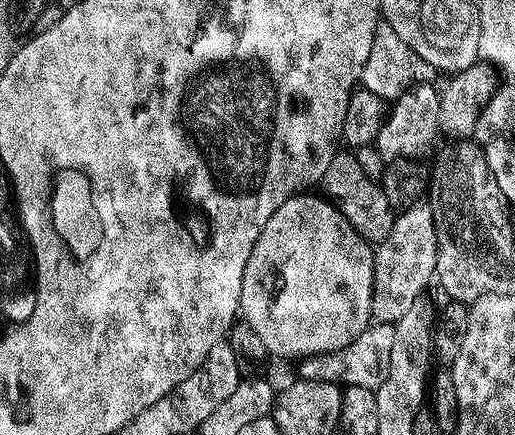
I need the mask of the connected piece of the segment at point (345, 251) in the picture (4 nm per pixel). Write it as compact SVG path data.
M302 192L288 198L275 216L267 220L259 240L255 240L243 268L239 314L263 340L266 351L281 360L300 360L312 354L331 354L342 350L355 333L353 327L353 289L361 278L363 239L347 224L335 207L316 193Z

